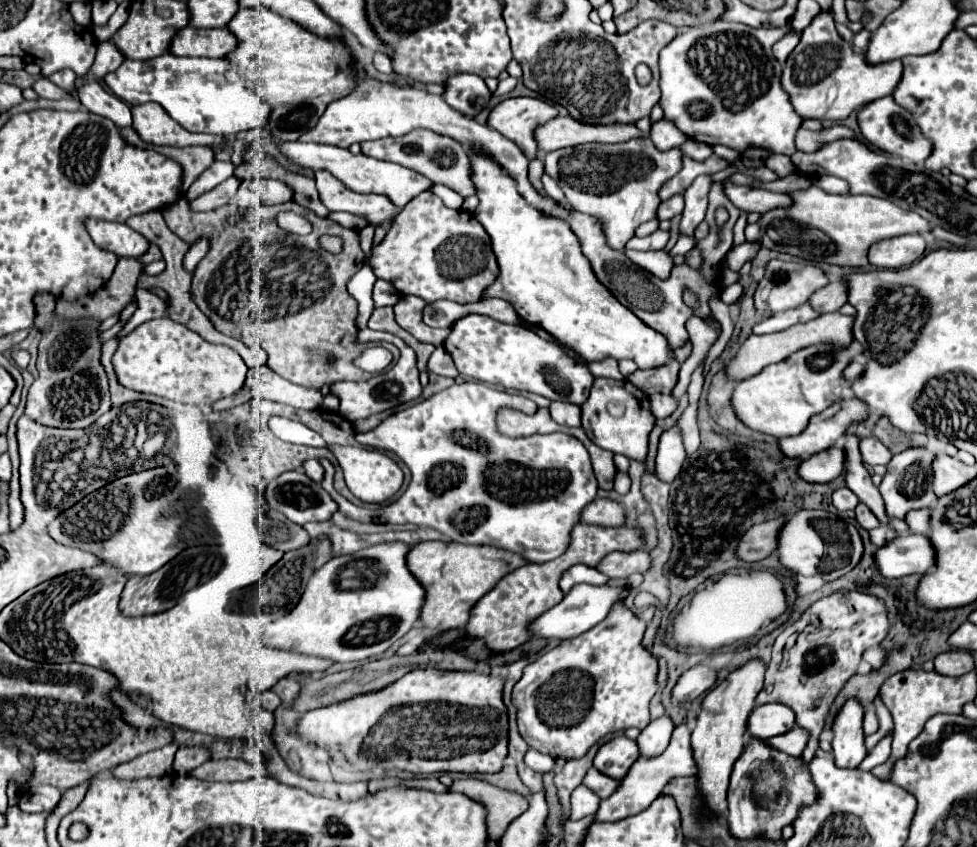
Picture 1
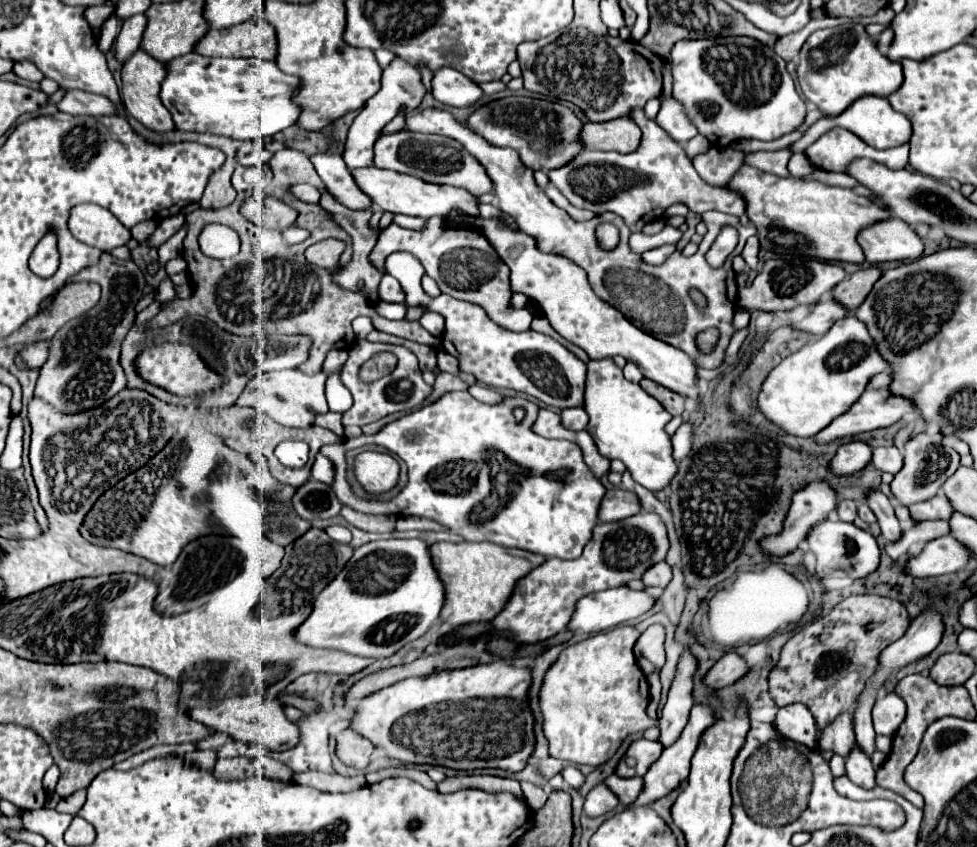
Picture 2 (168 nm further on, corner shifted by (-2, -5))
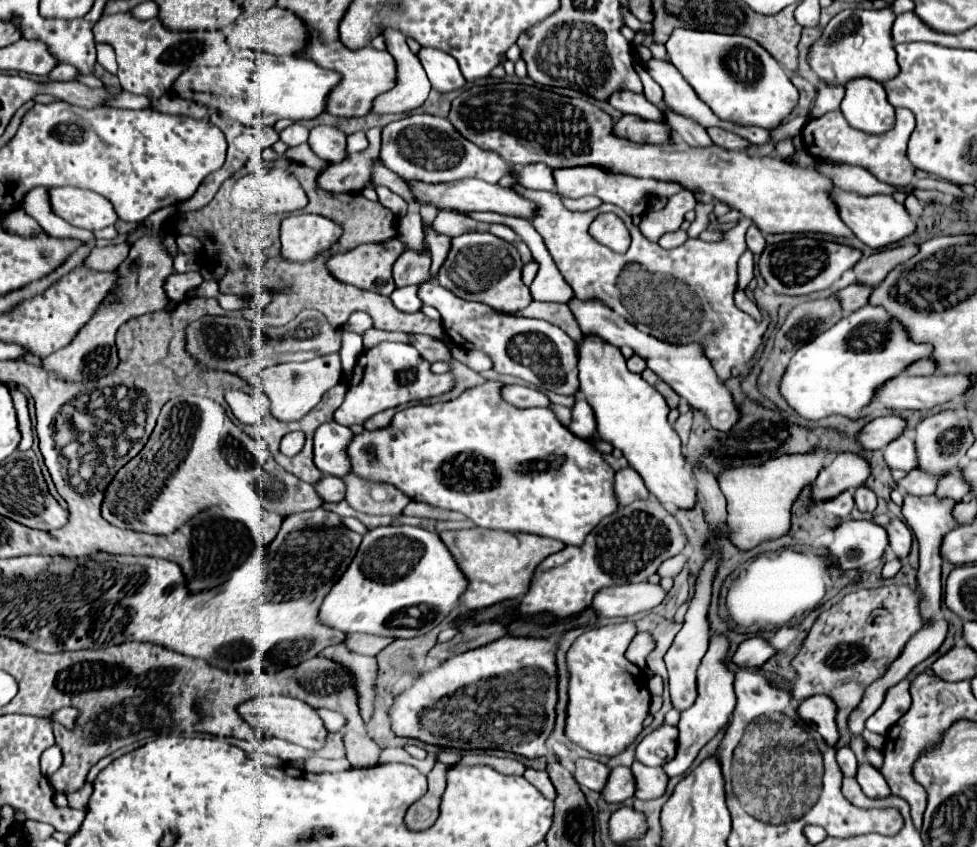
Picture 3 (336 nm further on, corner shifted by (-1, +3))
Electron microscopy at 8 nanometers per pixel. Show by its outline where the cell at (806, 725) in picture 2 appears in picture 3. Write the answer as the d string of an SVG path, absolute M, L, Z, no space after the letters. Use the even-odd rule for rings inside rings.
M824 694L804 700L798 708L798 714L802 716L802 720L808 726L816 728L816 732L824 736L828 746L834 746L840 738L838 728L836 728L836 712L838 712L838 708L836 708L834 700Z

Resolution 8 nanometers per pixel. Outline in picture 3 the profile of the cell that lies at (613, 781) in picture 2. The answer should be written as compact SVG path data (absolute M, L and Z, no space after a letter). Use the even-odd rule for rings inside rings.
M634 762L632 772L636 778L636 798L654 800L666 792L668 776L662 768L650 768L640 762Z

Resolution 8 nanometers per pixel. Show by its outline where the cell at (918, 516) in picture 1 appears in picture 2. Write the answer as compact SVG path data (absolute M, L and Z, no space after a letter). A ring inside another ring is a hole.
M937 494L933 500L925 500L919 504L913 504L911 518L913 522L925 522L925 520L949 520L949 514L953 512L949 500L943 494Z

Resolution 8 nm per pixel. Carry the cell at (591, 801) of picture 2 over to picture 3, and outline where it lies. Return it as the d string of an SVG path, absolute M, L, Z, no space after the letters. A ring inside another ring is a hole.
M618 766L612 770L602 796L608 802L624 802L634 796L634 792L636 792L634 788L636 788L636 784L632 780L632 770L626 766Z

